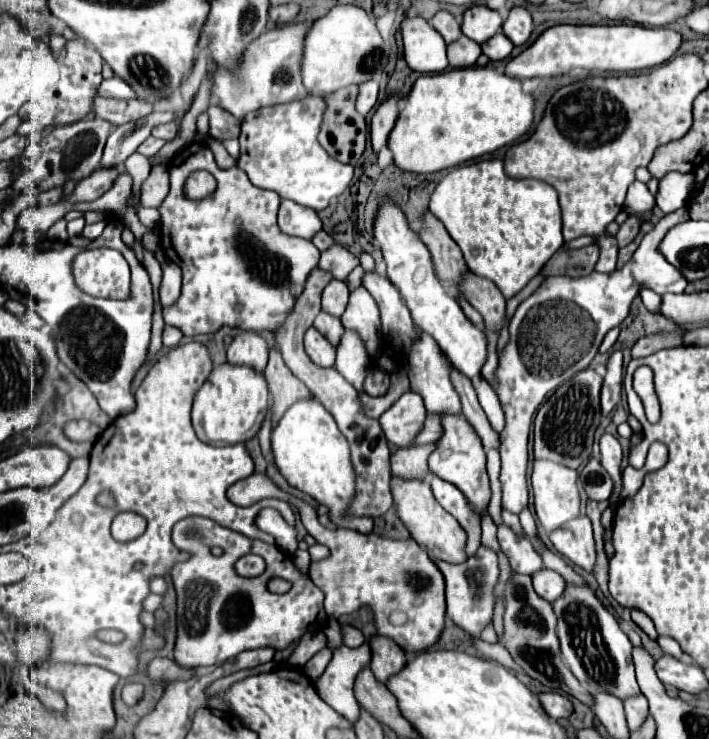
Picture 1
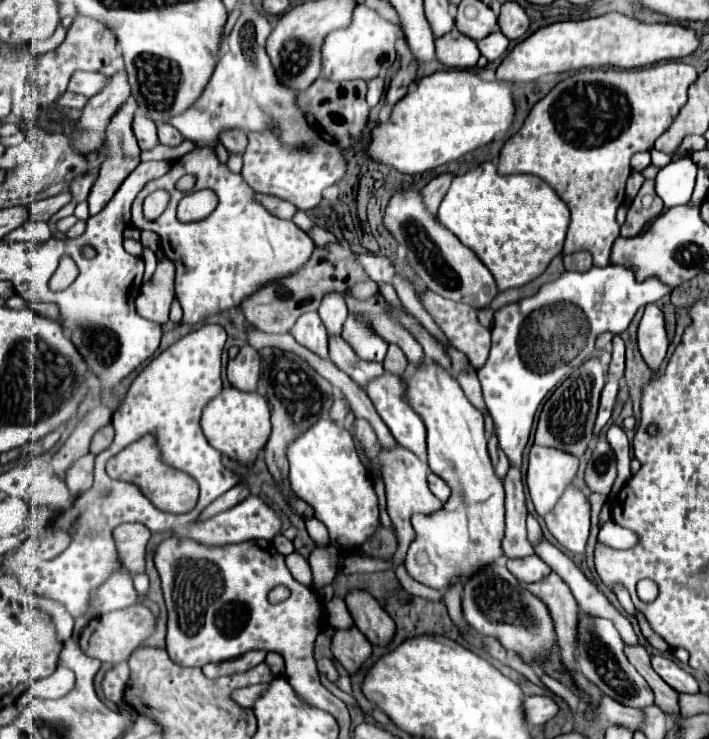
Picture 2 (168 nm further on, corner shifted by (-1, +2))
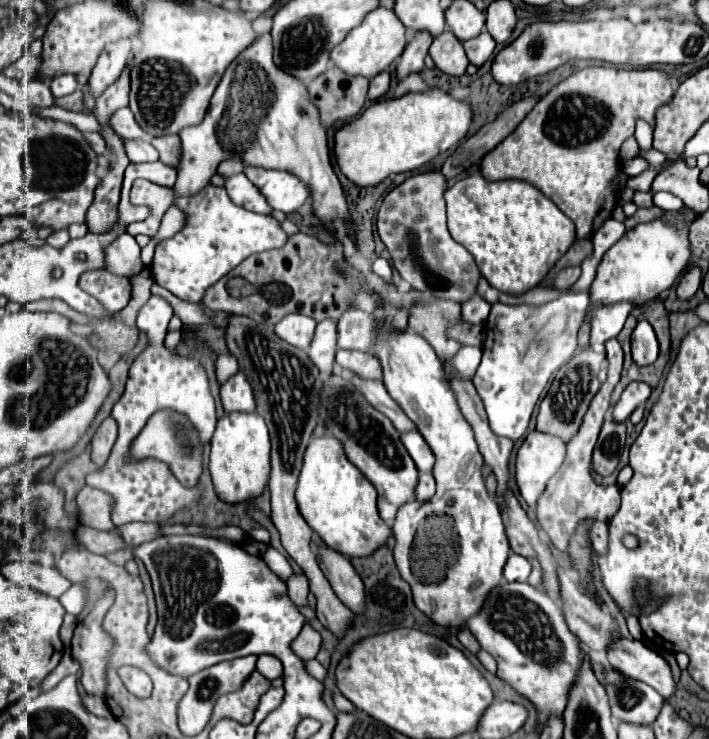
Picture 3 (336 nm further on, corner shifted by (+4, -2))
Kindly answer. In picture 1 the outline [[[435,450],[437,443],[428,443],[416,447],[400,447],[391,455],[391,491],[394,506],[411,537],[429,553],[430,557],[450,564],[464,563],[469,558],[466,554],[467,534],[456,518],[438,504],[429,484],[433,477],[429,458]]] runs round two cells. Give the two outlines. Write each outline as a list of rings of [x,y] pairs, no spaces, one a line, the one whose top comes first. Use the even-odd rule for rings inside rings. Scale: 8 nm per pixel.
[[[428,443],[416,447],[400,447],[391,455],[393,477],[407,481],[429,481],[433,477],[429,458],[435,450],[437,450],[437,443]]]
[[[392,477],[391,491],[394,506],[402,522],[410,531],[411,537],[429,553],[430,557],[436,557],[450,564],[468,561],[469,555],[466,554],[467,534],[458,524],[456,518],[453,518],[438,504],[429,481],[407,481]]]

